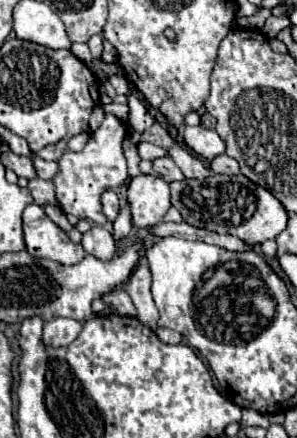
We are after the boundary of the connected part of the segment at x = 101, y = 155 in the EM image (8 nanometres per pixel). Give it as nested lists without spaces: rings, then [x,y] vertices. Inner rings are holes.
[[[106,116],[102,126],[92,134],[92,138],[86,142],[82,152],[64,152],[60,158],[60,174],[52,180],[56,186],[56,196],[58,204],[66,214],[74,214],[76,218],[86,218],[92,222],[98,222],[104,226],[108,218],[102,212],[100,206],[100,194],[108,188],[118,188],[128,182],[128,172],[126,172],[126,158],[122,152],[122,140],[126,136],[128,128],[122,124],[116,116]]]

